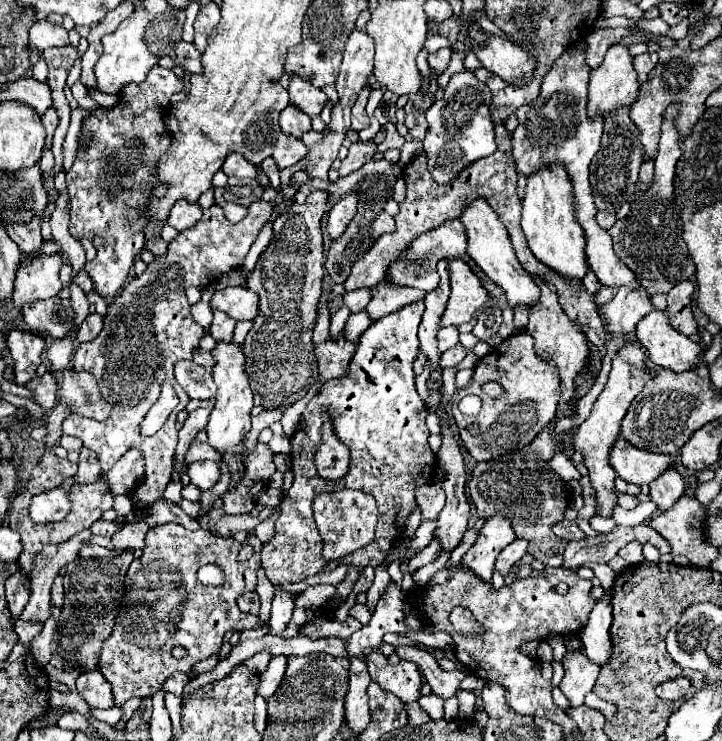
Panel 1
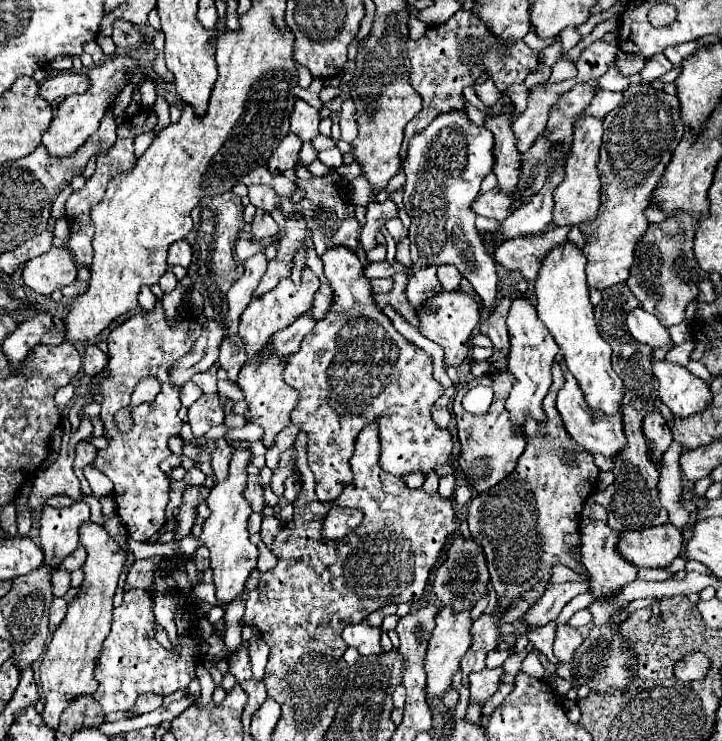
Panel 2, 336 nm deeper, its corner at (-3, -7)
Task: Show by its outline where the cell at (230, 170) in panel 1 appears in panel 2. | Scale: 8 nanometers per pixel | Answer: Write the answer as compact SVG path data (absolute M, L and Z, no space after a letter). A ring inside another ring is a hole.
M327 174L321 178L313 176L311 180L297 180L295 184L297 184L297 190L301 190L305 194L299 202L293 202L291 194L277 196L277 192L269 186L249 186L249 200L255 208L261 208L265 212L273 212L275 208L281 208L283 216L297 214L297 216L305 218L305 222L309 226L309 238L319 256L323 256L323 252L333 246L345 246L345 248L357 252L361 228L355 218L355 206L349 198L351 184L345 178L341 178L339 174Z

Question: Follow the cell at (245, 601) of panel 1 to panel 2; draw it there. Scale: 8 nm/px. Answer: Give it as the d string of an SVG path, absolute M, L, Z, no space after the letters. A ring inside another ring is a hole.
M247 644L235 652L227 662L229 662L229 672L235 676L235 680L241 684L245 680L251 680L251 664L249 664L249 654L247 654Z

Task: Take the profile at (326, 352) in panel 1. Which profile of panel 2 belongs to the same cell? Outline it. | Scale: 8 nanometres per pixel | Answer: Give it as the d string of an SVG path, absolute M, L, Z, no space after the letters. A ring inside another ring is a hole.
M337 246L327 250L323 256L325 278L333 290L333 302L329 312L301 342L297 354L287 358L283 368L283 380L287 386L299 392L297 408L293 408L291 422L307 434L307 464L315 476L315 492L319 502L333 502L351 482L352 472L349 466L351 454L355 450L355 440L359 430L367 424L379 420L379 444L381 444L381 468L387 474L403 478L411 472L431 474L437 466L447 464L453 442L449 430L439 430L431 420L431 406L443 388L433 380L431 368L433 360L421 348L403 338L391 324L391 320L381 312L373 300L371 284L363 276L363 264L357 254L349 248Z

